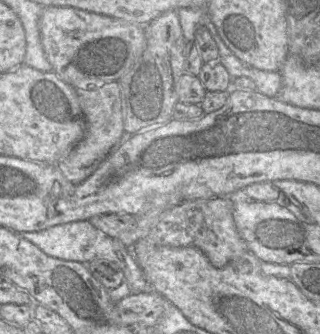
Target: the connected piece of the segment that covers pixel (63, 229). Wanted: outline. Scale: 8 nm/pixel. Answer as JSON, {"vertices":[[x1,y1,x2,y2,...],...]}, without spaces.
{"vertices":[[75,221,55,225,41,231,23,232,20,235,51,257,67,261,77,261,86,265,94,259,109,260,117,264,122,270,124,280,128,283,131,292,140,293,151,290,131,250,125,247,117,238,112,238,95,228,89,221]]}

